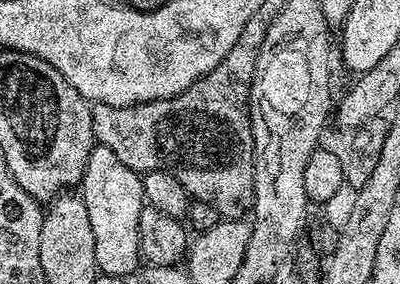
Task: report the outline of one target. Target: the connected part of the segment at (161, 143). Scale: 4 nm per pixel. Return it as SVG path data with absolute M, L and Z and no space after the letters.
M253 34L241 36L237 46L210 74L203 76L179 96L167 100L135 102L132 106L92 107L93 136L100 145L111 148L134 174L172 170L175 180L187 188L190 199L211 204L225 220L241 220L253 208L253 129L249 119L249 93L257 63L255 44L247 44Z

